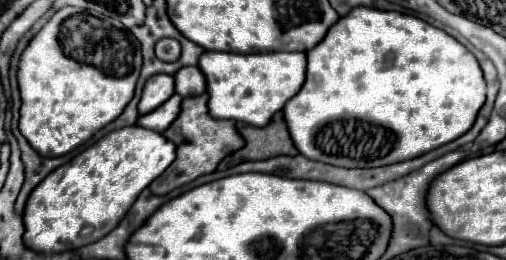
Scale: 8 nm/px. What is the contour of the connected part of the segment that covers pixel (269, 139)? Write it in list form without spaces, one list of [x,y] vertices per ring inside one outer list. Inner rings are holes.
[[[277,113],[271,123],[265,129],[239,125],[239,133],[245,139],[245,147],[241,149],[243,159],[269,159],[277,155],[297,155],[285,119],[281,113]]]

